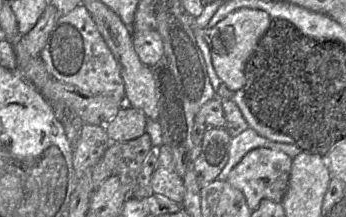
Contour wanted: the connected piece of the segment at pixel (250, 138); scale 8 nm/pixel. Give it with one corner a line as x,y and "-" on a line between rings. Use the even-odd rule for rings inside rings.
248,128
231,140
229,158
217,177
217,181
226,181
231,170
252,150
256,148
266,148
270,150
284,152
292,159
303,151
295,146
285,143
273,142
260,136
252,128

